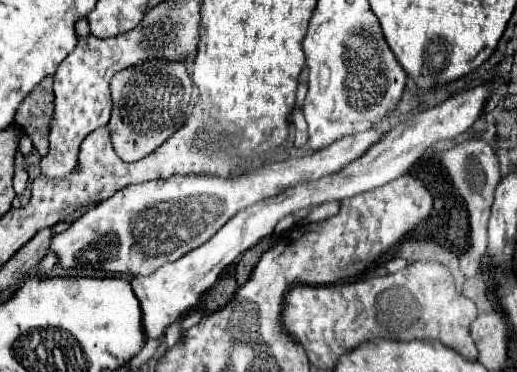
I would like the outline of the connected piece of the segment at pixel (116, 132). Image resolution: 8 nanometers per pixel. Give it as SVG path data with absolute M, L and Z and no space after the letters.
M149 60L137 66L129 66L117 72L111 78L111 140L115 152L125 162L137 162L157 150L165 140L169 140L189 116L189 102L191 102L191 72L187 70L185 60Z

